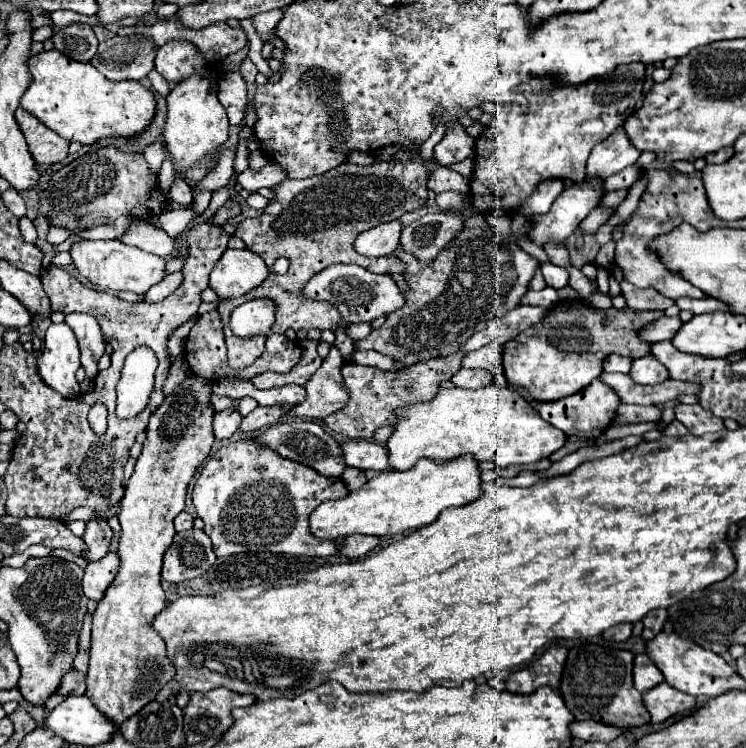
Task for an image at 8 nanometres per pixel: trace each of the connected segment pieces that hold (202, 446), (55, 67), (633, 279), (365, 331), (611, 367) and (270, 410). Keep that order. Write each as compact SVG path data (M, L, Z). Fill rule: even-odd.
M187 377L173 395L165 397L163 405L151 415L147 425L147 441L143 443L143 451L137 459L135 473L127 481L125 497L121 501L119 523L121 523L121 539L119 539L119 559L121 567L115 581L109 585L105 597L99 601L97 611L93 613L93 637L91 637L91 651L89 651L89 671L87 671L87 697L93 705L117 727L125 723L129 717L141 711L149 701L155 699L157 691L173 679L173 665L165 657L165 643L163 639L149 627L151 619L167 605L165 593L161 589L161 563L163 555L169 549L175 529L173 519L185 509L187 485L191 477L197 473L197 467L205 463L209 457L213 437L213 413L215 409L209 403L211 383L199 377Z
M57 49L31 55L27 67L33 81L21 97L21 107L69 141L89 145L103 137L131 137L141 133L153 119L153 93L139 81L113 83L91 63L73 61Z
M645 169L641 177L647 179L647 189L639 199L635 213L623 223L619 223L619 227L623 227L623 233L625 233L625 243L617 243L615 263L621 267L625 281L633 283L635 287L641 287L641 289L653 287L661 295L671 299L679 299L679 297L705 299L705 295L697 287L689 285L689 281L685 281L679 273L669 273L669 269L659 265L661 259L657 257L657 253L649 249L649 243L655 241L659 235L673 231L675 223L693 221L693 227L697 231L709 231L717 223L725 223L725 221L717 219L711 213L701 177L689 177L681 173L675 173L673 177L671 171L665 171L665 169Z
M353 323L353 325L347 329L347 333L349 333L349 337L351 337L353 341L359 341L359 339L365 339L365 337L371 333L371 327L369 327L369 323Z
M609 355L603 361L603 369L605 371L619 371L619 373L629 373L631 369L631 359L629 357L621 357L621 355Z
M259 405L255 411L251 411L247 417L243 417L239 431L241 433L253 433L259 429L267 429L267 427L279 423L283 413L289 411L289 407L291 405L281 405L281 407L261 407Z

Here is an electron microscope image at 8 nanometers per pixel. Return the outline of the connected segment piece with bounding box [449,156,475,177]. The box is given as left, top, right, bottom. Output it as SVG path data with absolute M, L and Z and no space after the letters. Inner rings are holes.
M470 156L461 162L453 164L449 168L458 172L459 174L463 176L471 177L474 171L474 164L475 164L475 159L474 157Z

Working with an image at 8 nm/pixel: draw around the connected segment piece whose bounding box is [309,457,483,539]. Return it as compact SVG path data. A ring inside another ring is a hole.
M459 457L457 461L449 461L449 465L421 459L413 469L379 473L345 499L321 503L309 517L311 533L321 539L337 539L353 533L377 537L405 533L433 523L447 507L475 501L481 493L481 469L479 461L473 461L473 457Z

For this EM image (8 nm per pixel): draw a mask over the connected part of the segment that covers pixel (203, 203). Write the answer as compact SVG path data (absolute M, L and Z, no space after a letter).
M202 190L196 196L193 206L193 211L197 214L202 214L208 207L212 197L212 192L208 190Z

